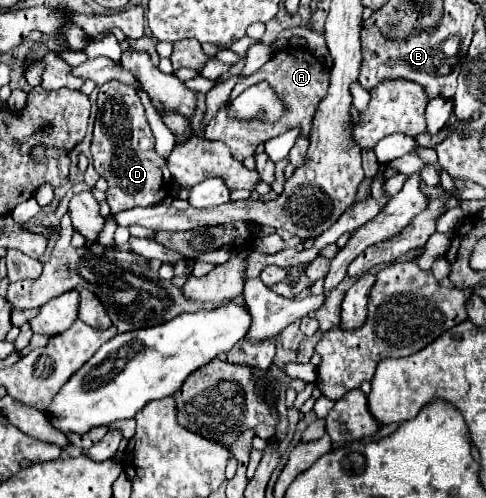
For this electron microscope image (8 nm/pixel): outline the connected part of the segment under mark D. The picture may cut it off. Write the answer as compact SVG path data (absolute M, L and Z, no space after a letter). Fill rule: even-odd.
M117 80L105 82L99 88L97 96L97 120L91 142L91 160L101 178L107 180L107 204L111 212L117 214L121 210L137 208L137 206L153 206L163 202L163 198L171 190L171 174L167 162L155 152L155 138L145 118L143 104L137 92Z

